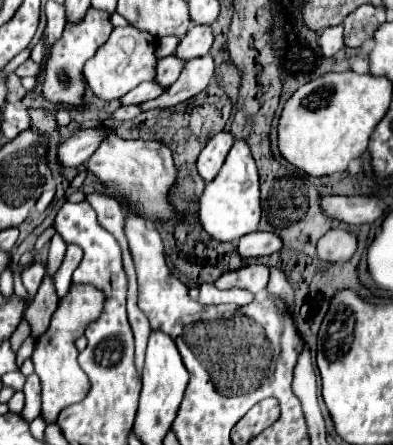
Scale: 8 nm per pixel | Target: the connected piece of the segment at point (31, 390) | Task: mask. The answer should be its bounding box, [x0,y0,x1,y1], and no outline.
[21,373,41,423]

